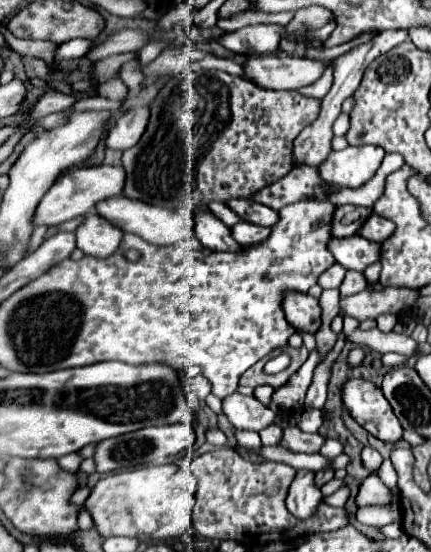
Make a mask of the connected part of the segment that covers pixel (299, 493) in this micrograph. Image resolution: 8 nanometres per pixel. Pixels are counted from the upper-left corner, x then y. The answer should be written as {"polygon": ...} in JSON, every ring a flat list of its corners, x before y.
{"polygon":[[297,469,297,475,287,493,287,509,295,517,305,519,311,515,311,511,315,511,319,499,323,499,323,495,313,483,313,473,307,469]]}

